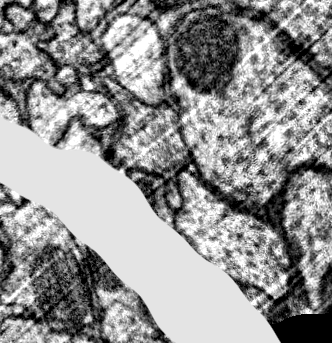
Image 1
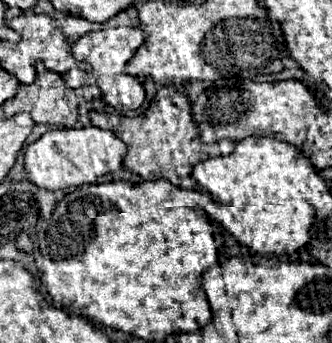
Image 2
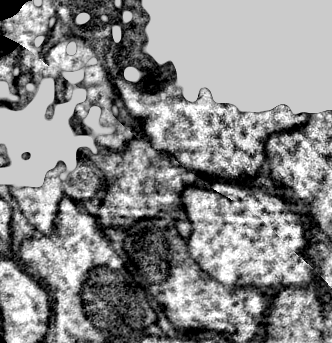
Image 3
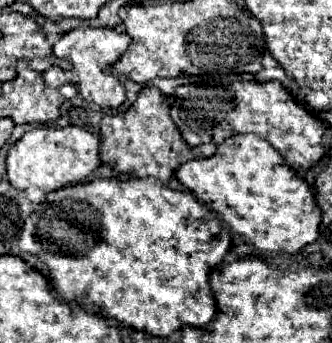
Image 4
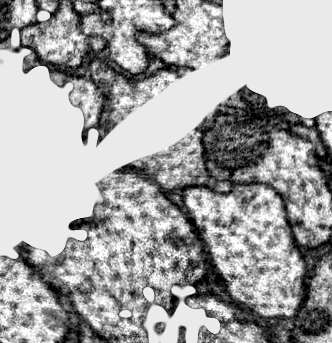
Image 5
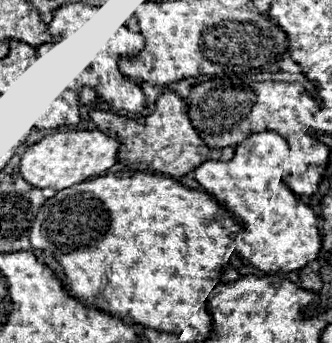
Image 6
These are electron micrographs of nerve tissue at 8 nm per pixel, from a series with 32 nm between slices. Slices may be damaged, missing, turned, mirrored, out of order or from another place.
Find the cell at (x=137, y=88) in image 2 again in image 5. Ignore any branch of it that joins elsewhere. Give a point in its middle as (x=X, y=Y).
(x=132, y=11)

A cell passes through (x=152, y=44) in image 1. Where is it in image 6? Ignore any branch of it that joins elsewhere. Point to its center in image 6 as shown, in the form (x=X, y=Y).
(x=64, y=159)

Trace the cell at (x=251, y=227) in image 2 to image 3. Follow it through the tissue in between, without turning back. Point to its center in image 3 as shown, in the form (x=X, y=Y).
(x=240, y=241)

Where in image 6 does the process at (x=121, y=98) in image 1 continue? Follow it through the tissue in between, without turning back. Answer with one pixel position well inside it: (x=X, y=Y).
(x=163, y=145)

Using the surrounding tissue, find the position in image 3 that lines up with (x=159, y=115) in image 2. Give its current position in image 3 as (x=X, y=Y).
(x=119, y=197)

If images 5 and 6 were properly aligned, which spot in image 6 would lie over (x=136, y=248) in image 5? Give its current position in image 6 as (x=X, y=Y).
(x=168, y=238)

